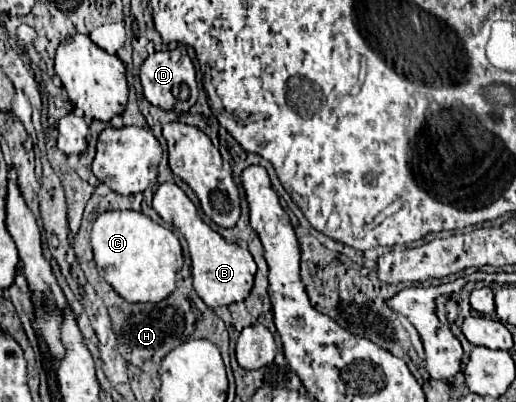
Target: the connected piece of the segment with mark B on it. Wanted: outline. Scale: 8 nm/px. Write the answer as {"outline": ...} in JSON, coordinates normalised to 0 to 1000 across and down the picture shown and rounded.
{"outline":[[[322,453],[298,478],[295,512],[310,532],[314,547],[333,552],[357,582],[357,592],[364,602],[368,637],[372,637],[376,721],[384,726],[384,736],[407,766],[438,761],[450,751],[469,751],[492,706],[496,652],[492,652],[488,632],[477,617],[465,617],[461,607],[438,602],[419,572],[411,572],[399,552],[391,552],[372,498],[337,453]]]}

